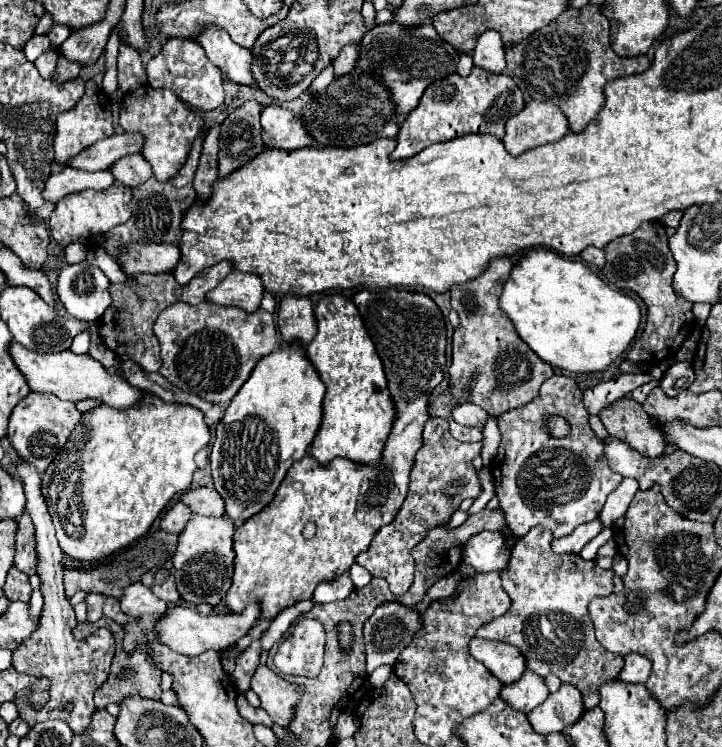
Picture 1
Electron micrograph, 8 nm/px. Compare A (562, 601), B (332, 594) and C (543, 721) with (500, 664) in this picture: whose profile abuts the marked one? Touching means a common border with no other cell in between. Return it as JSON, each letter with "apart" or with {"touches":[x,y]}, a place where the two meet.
{"A":{"touches":[508,644]},"B":"apart","C":"apart"}

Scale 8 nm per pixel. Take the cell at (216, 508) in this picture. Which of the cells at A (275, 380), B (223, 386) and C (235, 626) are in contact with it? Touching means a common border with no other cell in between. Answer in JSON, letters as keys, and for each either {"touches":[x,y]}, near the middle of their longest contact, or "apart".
{"A":{"touches":[221,497]},"B":"apart","C":"apart"}

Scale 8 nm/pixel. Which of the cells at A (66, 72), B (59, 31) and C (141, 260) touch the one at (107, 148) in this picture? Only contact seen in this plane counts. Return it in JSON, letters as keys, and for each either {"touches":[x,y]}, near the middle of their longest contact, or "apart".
{"A":"apart","B":"apart","C":"apart"}

